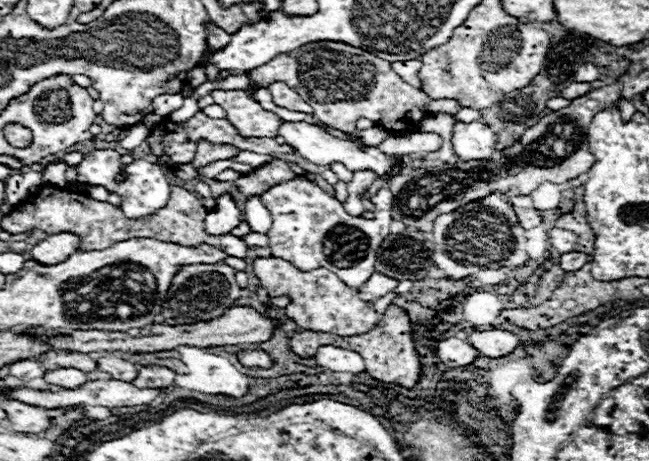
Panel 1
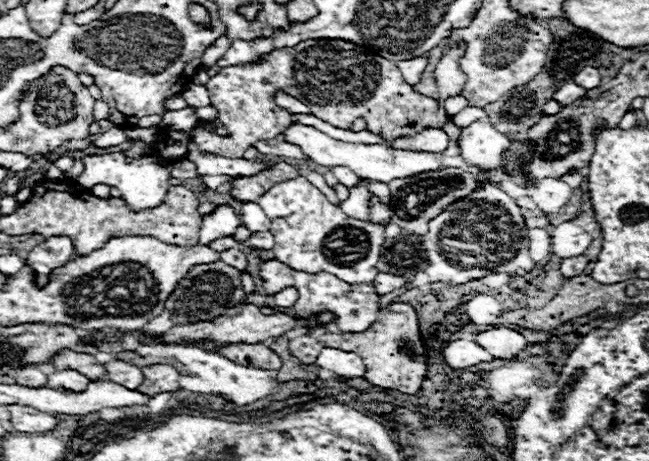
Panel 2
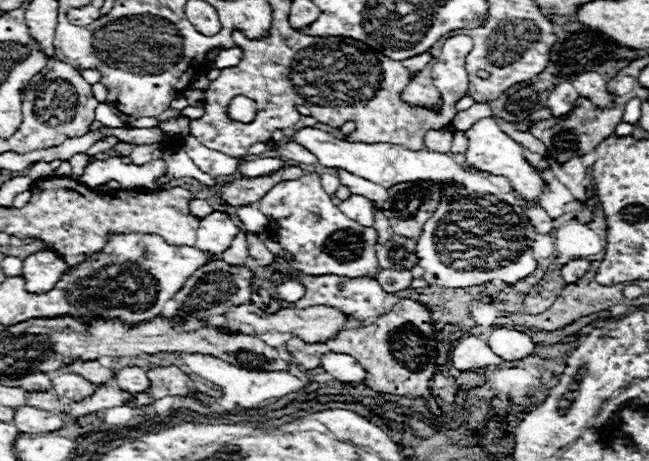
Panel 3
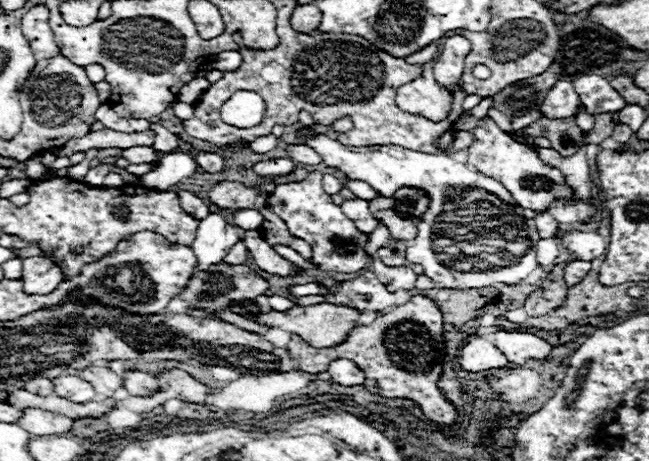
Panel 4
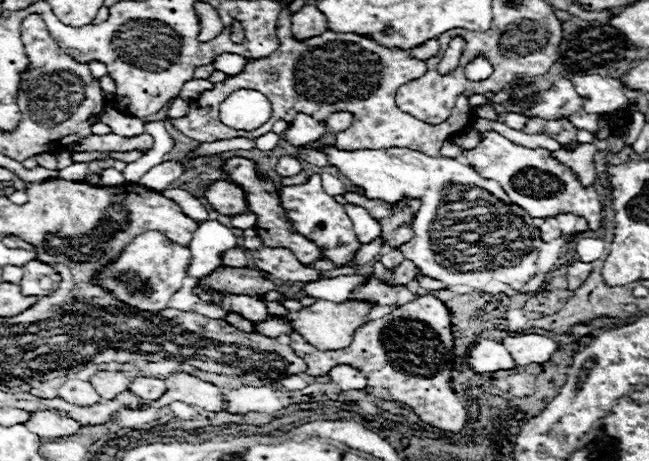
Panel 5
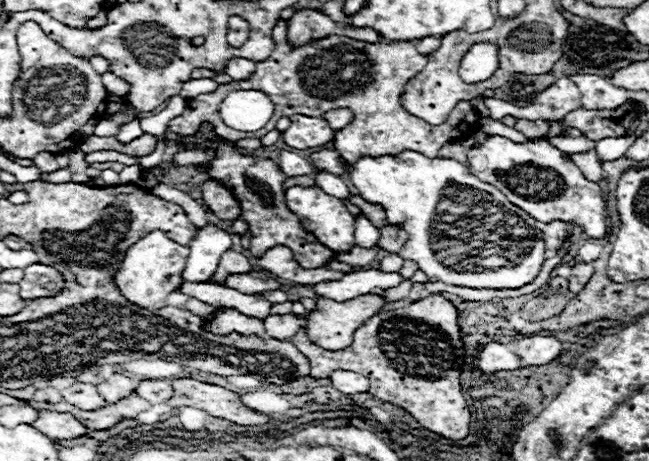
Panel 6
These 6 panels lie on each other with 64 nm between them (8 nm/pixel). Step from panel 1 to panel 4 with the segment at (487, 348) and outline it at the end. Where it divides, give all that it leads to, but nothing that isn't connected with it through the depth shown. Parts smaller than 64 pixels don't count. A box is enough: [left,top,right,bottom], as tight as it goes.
[494,332,550,364]

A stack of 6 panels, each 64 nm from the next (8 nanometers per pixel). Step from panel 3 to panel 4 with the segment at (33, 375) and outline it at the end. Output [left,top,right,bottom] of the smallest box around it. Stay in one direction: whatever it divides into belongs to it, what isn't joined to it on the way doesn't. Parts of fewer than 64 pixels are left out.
[24,378,54,396]

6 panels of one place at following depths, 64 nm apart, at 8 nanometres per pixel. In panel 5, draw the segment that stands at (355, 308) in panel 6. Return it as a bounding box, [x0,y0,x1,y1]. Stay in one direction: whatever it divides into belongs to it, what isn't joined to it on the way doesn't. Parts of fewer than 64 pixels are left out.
[270,300,372,350]

